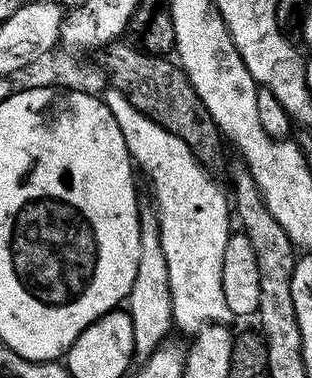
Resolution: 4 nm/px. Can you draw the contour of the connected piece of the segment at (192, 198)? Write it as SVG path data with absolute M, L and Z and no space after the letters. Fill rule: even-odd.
M113 88L107 89L104 94L104 101L108 109L112 112L112 116L116 120L116 124L120 124L120 132L124 136L126 141L126 147L130 153L131 159L136 163L137 169L142 170L144 173L150 177L150 186L154 189L154 199L152 199L153 205L156 207L158 212L158 227L160 228L160 244L164 250L164 260L168 262L168 284L170 285L170 291L172 292L172 300L174 304L174 325L180 331L183 330L187 336L193 336L202 329L203 326L211 325L212 318L216 314L216 309L219 310L222 307L225 307L226 301L224 300L224 284L222 283L222 269L224 268L224 248L228 244L232 233L232 227L230 227L230 222L232 226L232 206L228 201L227 195L226 198L222 195L222 190L217 186L216 183L210 179L211 171L207 167L203 166L199 162L198 158L194 153L188 148L188 144L183 138L178 138L172 132L168 132L163 128L158 122L153 122L152 119L143 114L141 110L137 110L132 103L126 99L119 90Z

